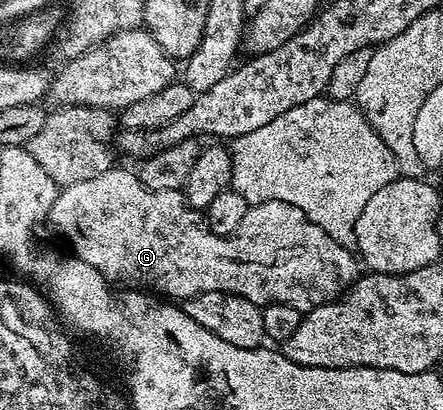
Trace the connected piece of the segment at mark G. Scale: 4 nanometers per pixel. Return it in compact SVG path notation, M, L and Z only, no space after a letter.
M121 166L109 168L96 178L88 178L88 182L76 182L62 188L48 220L70 243L74 251L71 253L107 280L130 290L163 292L158 294L178 302L185 302L205 292L227 292L240 294L240 298L248 298L248 302L259 306L283 304L305 314L316 306L339 299L360 275L360 264L355 253L347 245L333 240L323 228L316 226L316 222L307 218L304 210L292 206L290 202L265 200L263 204L253 205L234 233L217 236L206 228L205 215L199 209L190 207L181 191L153 192L144 186L144 182L140 182L137 171L130 169L129 172Z

